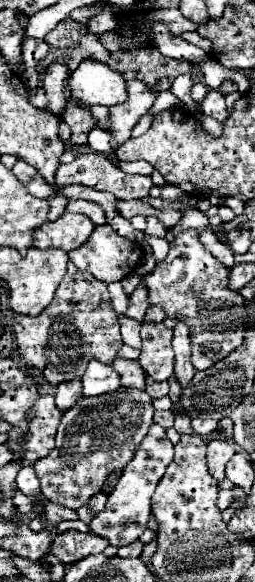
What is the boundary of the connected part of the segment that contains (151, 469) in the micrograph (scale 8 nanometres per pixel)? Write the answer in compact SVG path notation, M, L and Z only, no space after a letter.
M152 424L148 428L146 438L140 444L140 450L124 466L116 488L108 496L104 512L92 520L90 532L106 538L112 546L124 546L124 544L134 542L146 530L146 524L150 518L150 506L152 506L150 498L152 498L160 478L164 476L164 470L172 462L172 458L174 458L174 448L172 448L172 442L166 438L164 428L158 424Z

